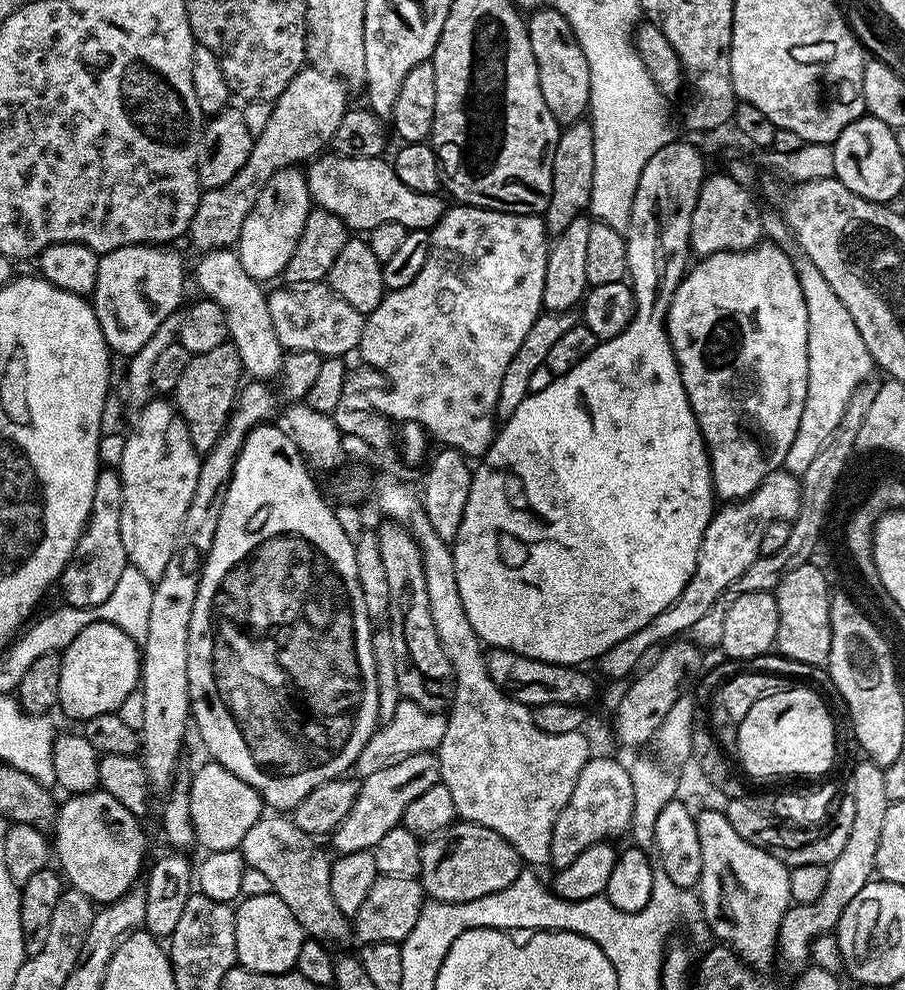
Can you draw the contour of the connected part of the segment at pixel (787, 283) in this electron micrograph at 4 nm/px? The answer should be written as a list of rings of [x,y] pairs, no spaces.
[[[761,242],[755,248],[746,248],[743,252],[715,252],[697,259],[685,271],[684,279],[680,281],[668,307],[668,340],[672,344],[674,358],[680,367],[682,386],[696,415],[700,433],[704,435],[704,445],[708,447],[708,458],[712,462],[712,486],[716,489],[717,497],[724,502],[743,500],[770,473],[779,472],[784,468],[784,459],[790,450],[790,442],[794,442],[794,434],[798,434],[798,422],[802,422],[802,410],[808,397],[806,298],[802,298],[797,265],[795,263],[792,265],[791,258],[780,247],[781,245],[776,242]]]

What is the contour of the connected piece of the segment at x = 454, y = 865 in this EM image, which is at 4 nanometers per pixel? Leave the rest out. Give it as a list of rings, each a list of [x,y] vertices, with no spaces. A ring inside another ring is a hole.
[[[453,822],[448,828],[443,828],[433,836],[427,837],[420,845],[419,881],[424,885],[424,891],[432,900],[440,900],[443,904],[465,904],[478,898],[486,898],[486,894],[494,894],[498,890],[506,890],[522,871],[522,861],[518,850],[502,834],[490,830],[481,824]]]

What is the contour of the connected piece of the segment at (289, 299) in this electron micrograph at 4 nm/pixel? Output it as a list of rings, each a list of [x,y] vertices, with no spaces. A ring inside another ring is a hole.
[[[325,281],[318,283],[302,283],[281,285],[280,288],[267,293],[267,306],[269,307],[270,322],[273,323],[275,337],[280,347],[291,352],[317,353],[321,358],[326,356],[345,357],[346,353],[357,351],[360,347],[362,330],[364,329],[365,315],[355,310]]]

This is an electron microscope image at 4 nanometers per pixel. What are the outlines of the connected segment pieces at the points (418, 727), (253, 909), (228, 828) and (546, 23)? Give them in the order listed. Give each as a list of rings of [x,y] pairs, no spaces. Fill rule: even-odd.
[[[397,699],[394,711],[377,727],[358,754],[354,765],[354,772],[357,772],[355,775],[363,778],[370,774],[378,774],[378,770],[386,770],[386,766],[394,766],[402,762],[402,758],[410,758],[410,754],[435,753],[446,734],[447,725],[448,717],[444,712],[427,712],[414,702]]]
[[[261,894],[241,899],[235,905],[236,925],[236,962],[239,967],[262,974],[282,974],[295,969],[298,962],[298,950],[302,950],[302,942],[306,933],[298,918],[275,894]]]
[[[216,761],[206,762],[190,778],[190,816],[194,823],[196,844],[210,854],[231,852],[239,849],[252,823],[265,815],[266,805],[260,795],[232,771]]]
[[[537,8],[526,21],[531,49],[534,50],[538,66],[536,81],[538,86],[542,86],[542,98],[546,98],[550,114],[554,114],[557,124],[561,126],[585,119],[592,99],[590,66],[586,62],[586,54],[582,54],[582,46],[576,40],[570,22],[566,22],[566,18],[562,18],[562,14],[553,8]]]

